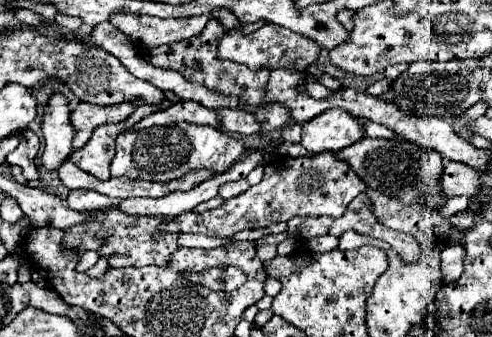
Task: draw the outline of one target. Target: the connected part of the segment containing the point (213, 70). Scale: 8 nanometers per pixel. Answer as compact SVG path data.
M209 21L207 27L203 29L203 33L185 39L185 41L177 41L171 45L161 45L159 49L151 49L151 53L147 53L147 49L139 49L139 53L143 55L145 61L151 61L151 65L157 67L167 67L167 69L175 69L179 73L183 73L185 77L189 77L187 81L195 81L199 85L205 85L207 89L215 89L219 93L231 93L235 97L239 97L243 101L243 107L249 109L253 115L257 115L259 123L261 123L261 133L269 133L273 129L281 129L289 117L287 117L287 109L283 109L283 105L267 105L263 107L263 89L269 81L269 73L267 69L247 69L247 65L237 65L233 61L219 61L215 57L215 49L219 45L219 37L223 37L223 27L219 25L219 21Z

